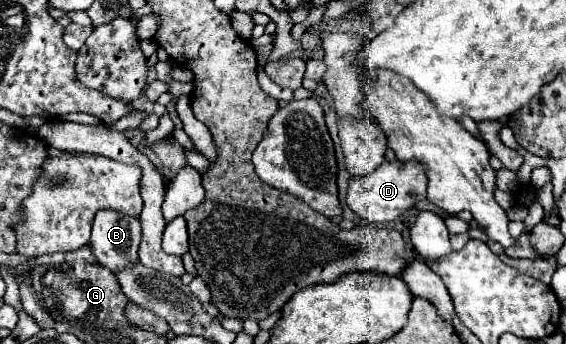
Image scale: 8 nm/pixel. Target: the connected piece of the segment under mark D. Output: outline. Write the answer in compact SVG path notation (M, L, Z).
M383 161L371 175L353 177L349 181L349 193L347 203L349 207L363 219L371 223L391 223L397 217L401 217L407 209L411 209L417 201L427 197L427 167L419 161Z

